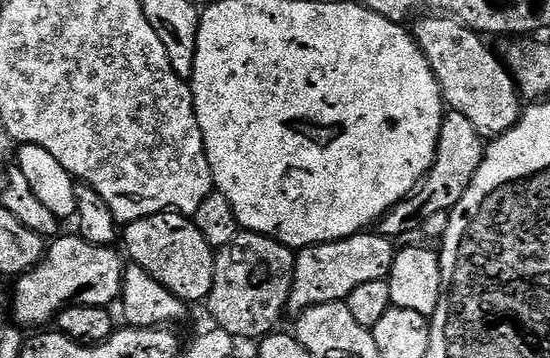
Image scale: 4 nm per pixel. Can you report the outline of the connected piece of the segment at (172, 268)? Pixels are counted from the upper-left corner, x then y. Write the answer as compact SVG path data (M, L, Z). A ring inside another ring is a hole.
M161 211L143 219L125 224L126 251L131 255L133 266L142 267L164 289L172 292L187 305L205 304L212 293L214 280L215 248L204 241L200 229L196 229L193 218L176 211Z

